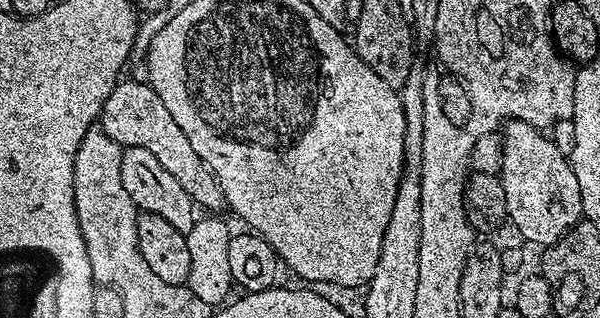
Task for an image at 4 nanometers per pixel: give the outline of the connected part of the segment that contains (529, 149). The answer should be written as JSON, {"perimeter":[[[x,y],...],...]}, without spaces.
{"perimeter":[[[509,120],[503,123],[502,137],[502,168],[499,178],[505,189],[507,221],[516,225],[516,230],[528,242],[537,242],[540,248],[547,248],[555,244],[575,222],[581,221],[584,213],[582,196],[578,188],[578,179],[574,177],[572,163],[547,138],[545,131],[538,126],[531,126],[525,122]]]}

